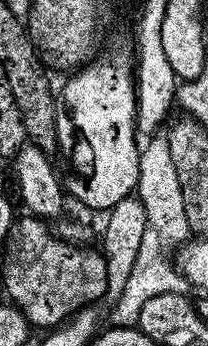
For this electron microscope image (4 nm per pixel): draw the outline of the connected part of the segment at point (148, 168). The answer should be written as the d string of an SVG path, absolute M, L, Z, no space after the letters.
M154 137L147 143L150 144L147 147L145 144L140 151L140 173L136 194L142 200L144 213L148 213L148 225L144 229L140 253L136 253L136 265L132 265L132 273L124 284L124 293L120 293L120 297L113 300L111 307L114 308L108 311L110 327L137 328L140 311L152 297L164 293L187 294L192 287L178 270L172 258L172 251L170 255L170 247L181 248L192 235L186 216L184 193L176 177L176 165L172 165L172 153L168 149L165 137Z

